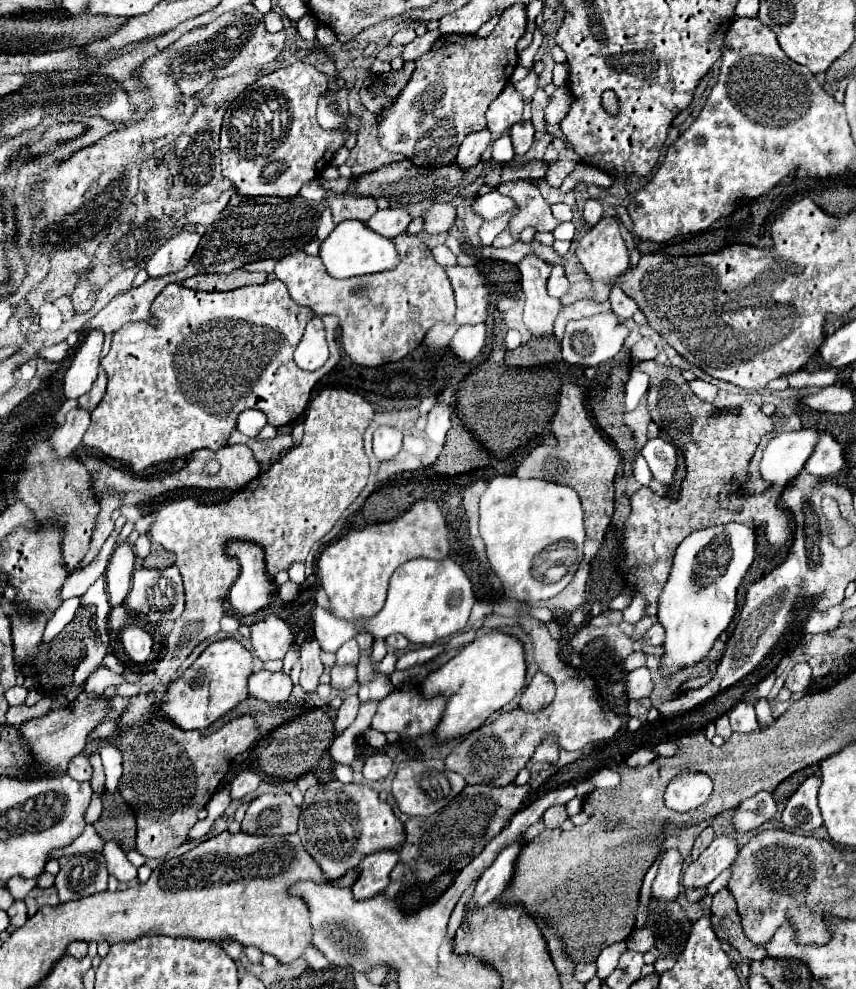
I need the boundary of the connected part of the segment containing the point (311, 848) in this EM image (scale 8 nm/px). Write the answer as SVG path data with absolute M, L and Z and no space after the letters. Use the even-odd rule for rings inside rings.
M338 780L326 782L326 784L316 784L304 794L302 802L302 812L300 812L300 822L298 822L298 836L302 838L302 846L306 852L316 860L320 866L322 874L326 880L336 880L344 876L346 870L352 870L358 866L358 862L374 852L380 850L396 850L398 844L404 840L404 828L400 820L394 816L392 806L388 802L380 802L378 792L364 786L364 784L342 784Z

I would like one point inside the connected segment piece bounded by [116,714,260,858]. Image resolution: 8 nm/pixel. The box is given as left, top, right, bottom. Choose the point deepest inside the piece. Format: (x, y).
(169, 775)

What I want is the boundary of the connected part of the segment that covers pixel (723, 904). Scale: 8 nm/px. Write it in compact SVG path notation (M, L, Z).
M722 888L712 898L712 926L720 940L728 940L732 948L736 948L748 960L764 960L768 954L762 946L752 944L740 924L740 916L736 912L736 902L728 888Z

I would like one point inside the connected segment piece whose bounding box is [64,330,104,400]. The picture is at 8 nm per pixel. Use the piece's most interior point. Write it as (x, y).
(84, 369)

